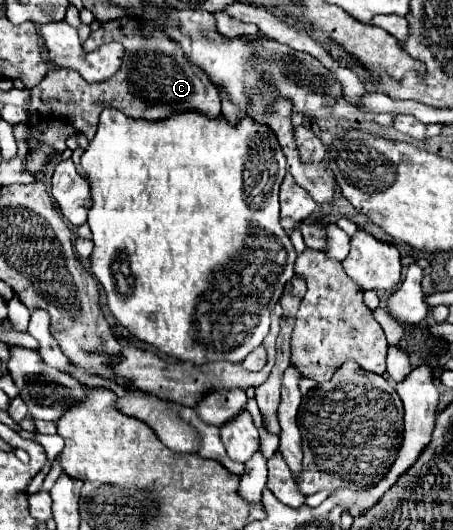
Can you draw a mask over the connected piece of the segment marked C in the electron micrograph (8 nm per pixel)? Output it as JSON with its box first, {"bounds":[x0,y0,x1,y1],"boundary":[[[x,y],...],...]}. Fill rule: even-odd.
{"bounds":[31,19,221,151],"boundary":[[[119,19],[115,25],[105,23],[107,33],[113,41],[125,41],[127,53],[121,69],[107,81],[87,83],[77,71],[72,69],[51,69],[43,81],[31,91],[31,137],[33,143],[53,145],[57,151],[65,151],[65,139],[75,133],[85,133],[89,139],[95,135],[99,113],[105,107],[117,107],[125,111],[129,117],[145,117],[145,119],[163,119],[175,111],[199,109],[203,113],[219,115],[221,113],[221,97],[219,91],[181,55],[181,49],[167,35],[151,35],[141,37],[137,31],[135,19]],[[135,47],[135,51],[129,51]],[[41,121],[41,125],[39,125]]]}

